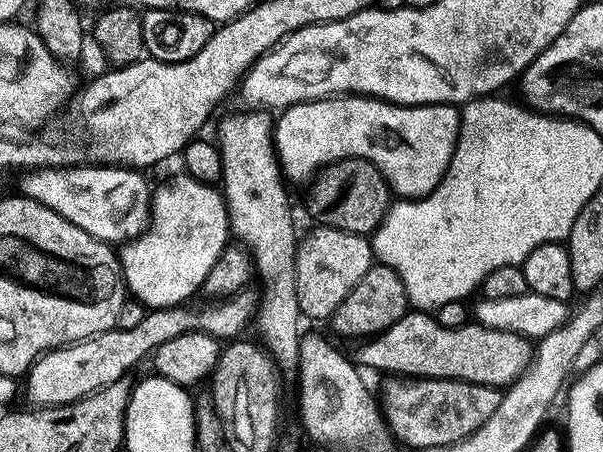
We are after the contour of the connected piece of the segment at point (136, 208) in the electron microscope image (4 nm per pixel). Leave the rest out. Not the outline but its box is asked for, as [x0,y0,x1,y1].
[23,164,153,244]

